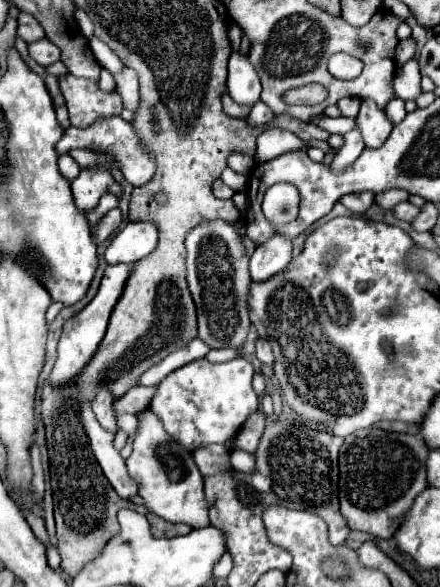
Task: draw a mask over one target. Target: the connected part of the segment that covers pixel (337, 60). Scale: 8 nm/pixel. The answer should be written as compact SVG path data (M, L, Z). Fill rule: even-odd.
M335 53L329 57L329 73L341 79L355 79L363 69L363 63L347 53Z

